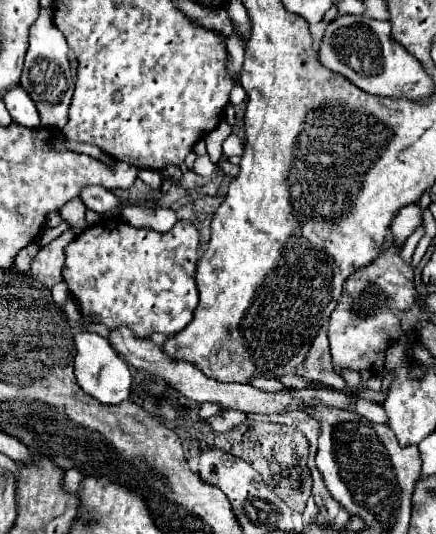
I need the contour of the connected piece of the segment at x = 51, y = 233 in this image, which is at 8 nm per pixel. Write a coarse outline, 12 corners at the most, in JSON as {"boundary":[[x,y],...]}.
{"boundary":[[66,221],[58,227],[43,229],[37,243],[41,247],[48,245],[68,229]]}

